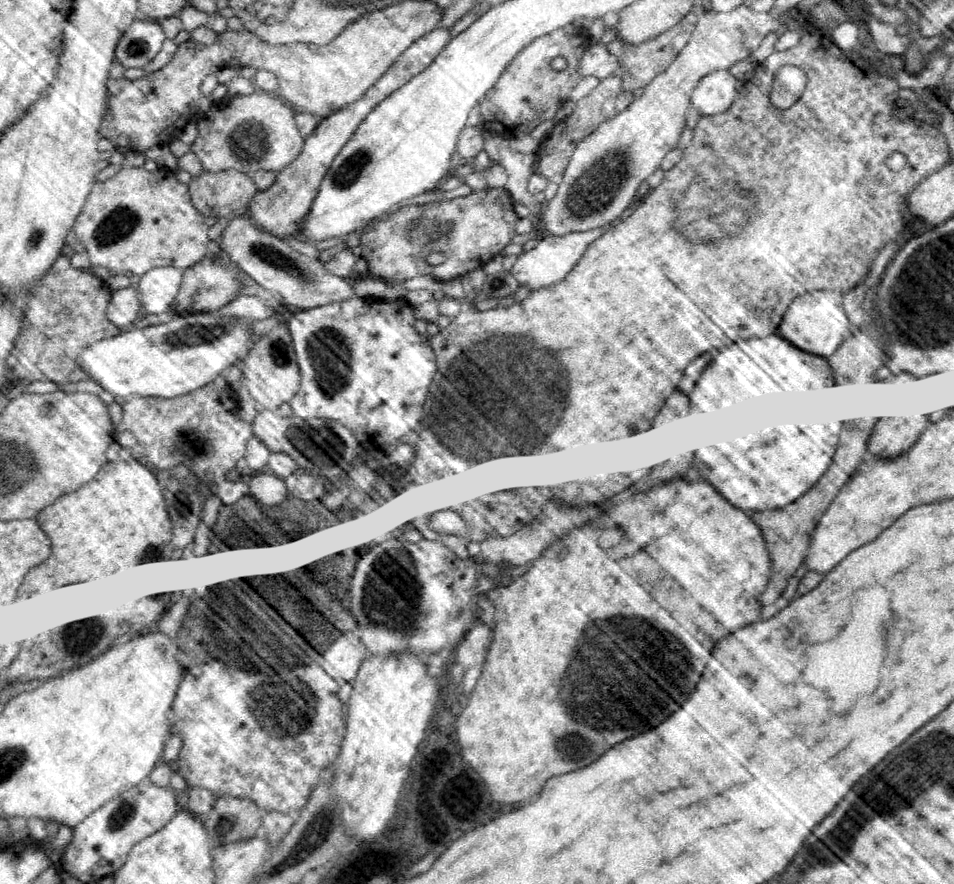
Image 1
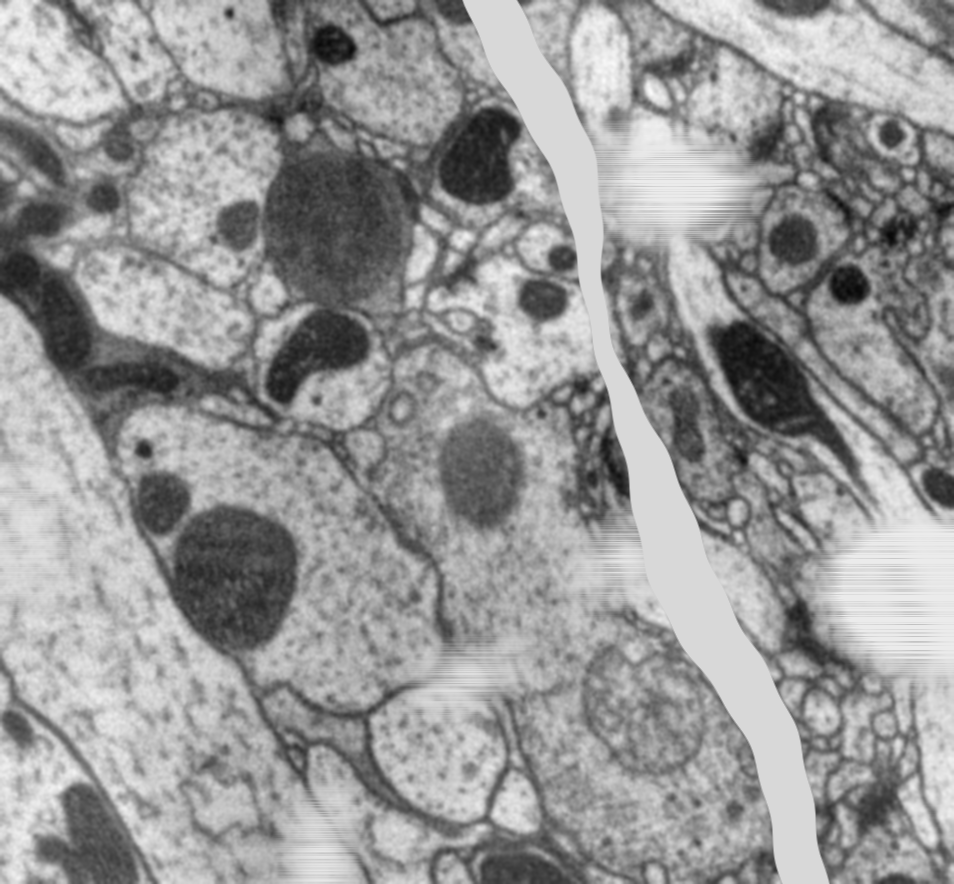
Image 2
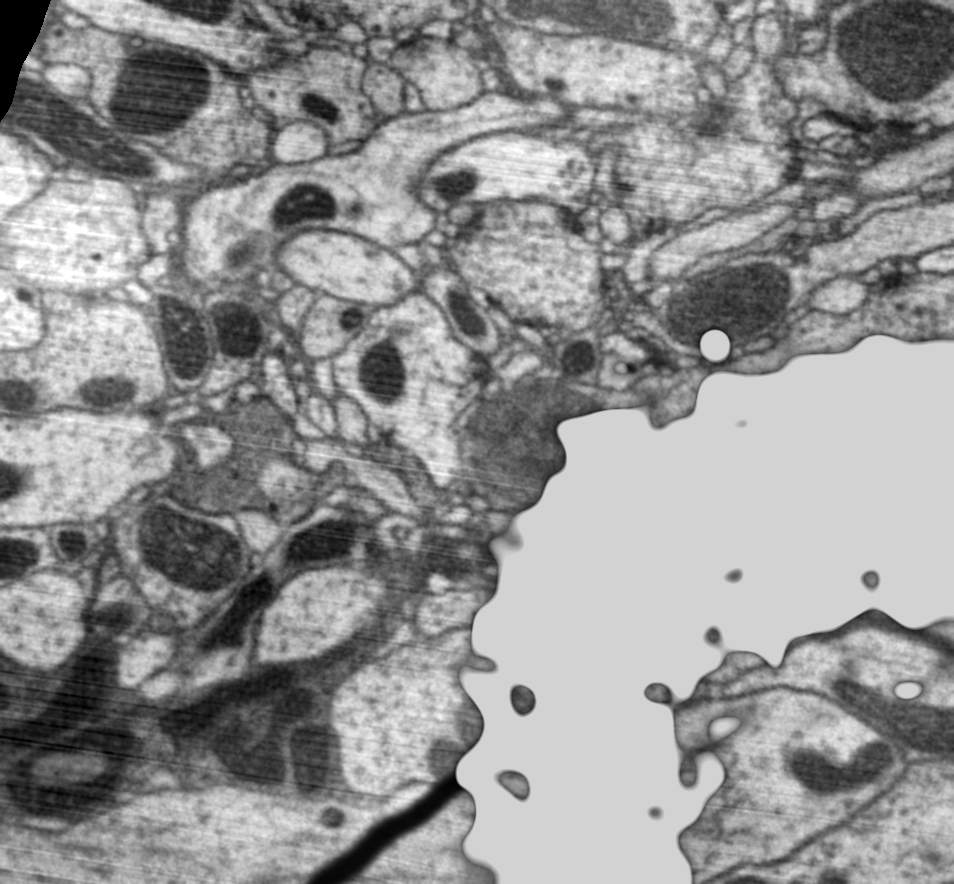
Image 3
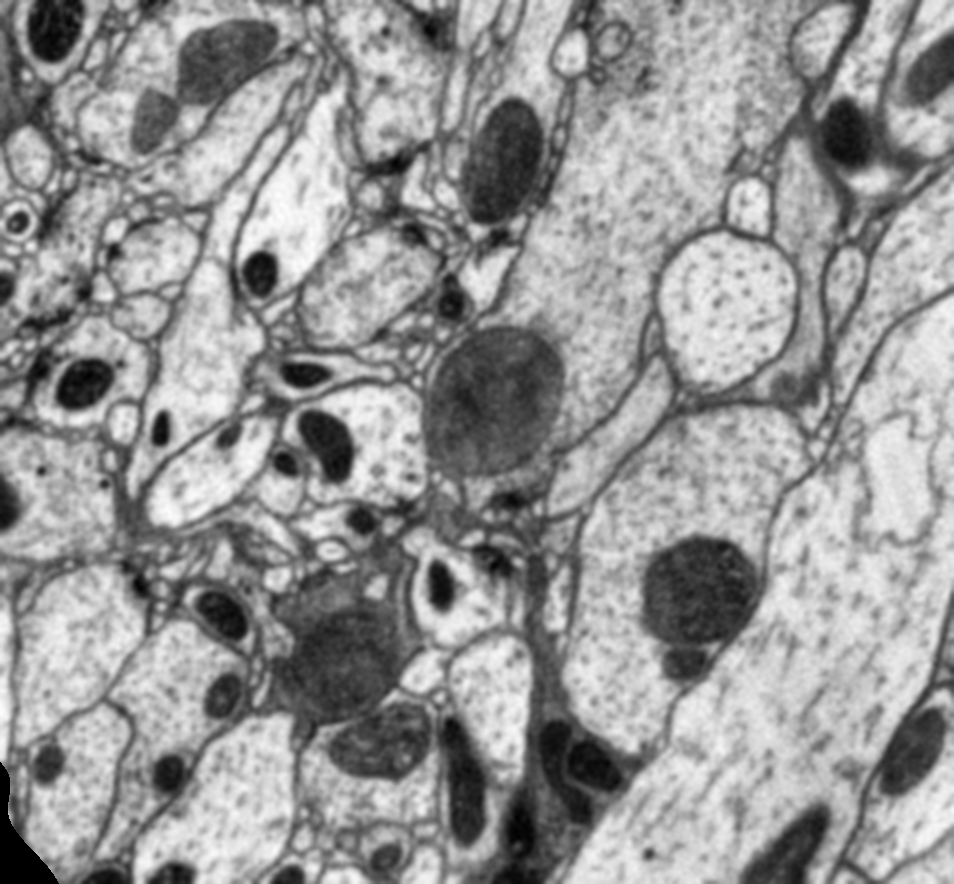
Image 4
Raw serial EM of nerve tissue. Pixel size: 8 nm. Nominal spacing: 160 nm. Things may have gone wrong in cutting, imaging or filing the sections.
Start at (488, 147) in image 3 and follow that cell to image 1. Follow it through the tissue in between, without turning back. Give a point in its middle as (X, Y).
(403, 150)

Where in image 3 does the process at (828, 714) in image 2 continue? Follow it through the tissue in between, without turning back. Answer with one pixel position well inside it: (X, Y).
(840, 295)

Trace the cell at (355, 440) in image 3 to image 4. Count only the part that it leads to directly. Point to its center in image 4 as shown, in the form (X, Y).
(357, 523)

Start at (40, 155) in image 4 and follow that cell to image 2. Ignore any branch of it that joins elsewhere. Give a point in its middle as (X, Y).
(947, 155)

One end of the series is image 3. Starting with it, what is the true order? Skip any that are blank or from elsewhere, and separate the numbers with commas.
3, 4, 1, 2

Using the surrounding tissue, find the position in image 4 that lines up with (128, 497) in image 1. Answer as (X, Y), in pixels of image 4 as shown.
(184, 638)

